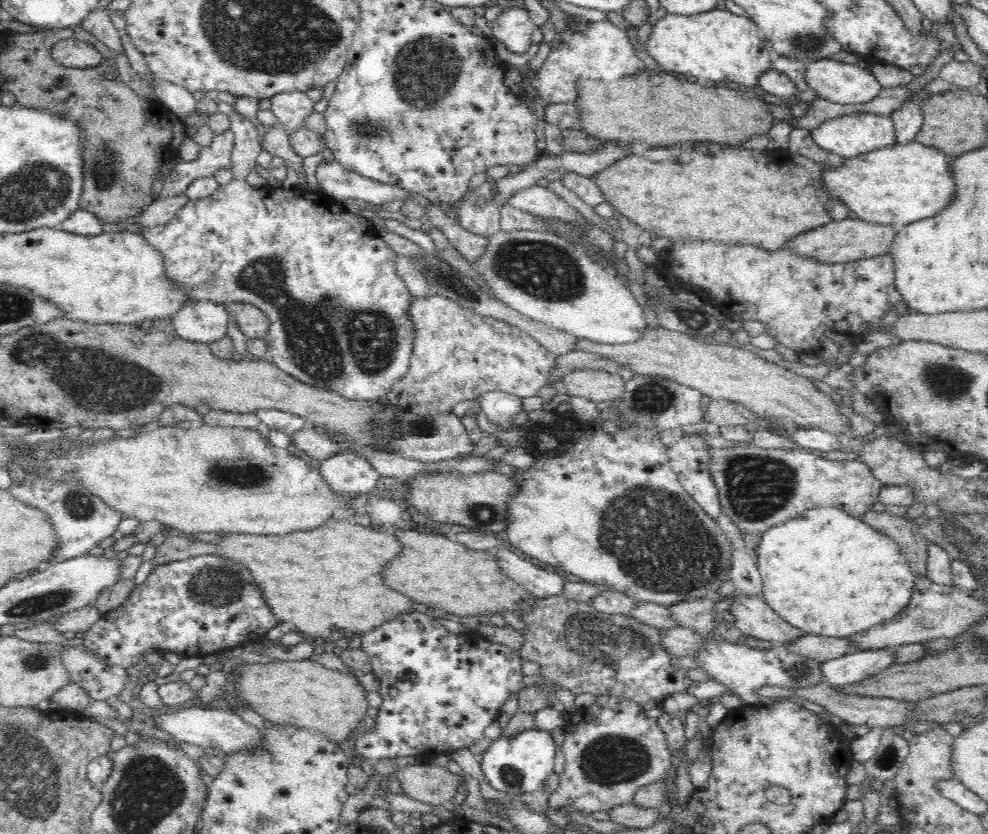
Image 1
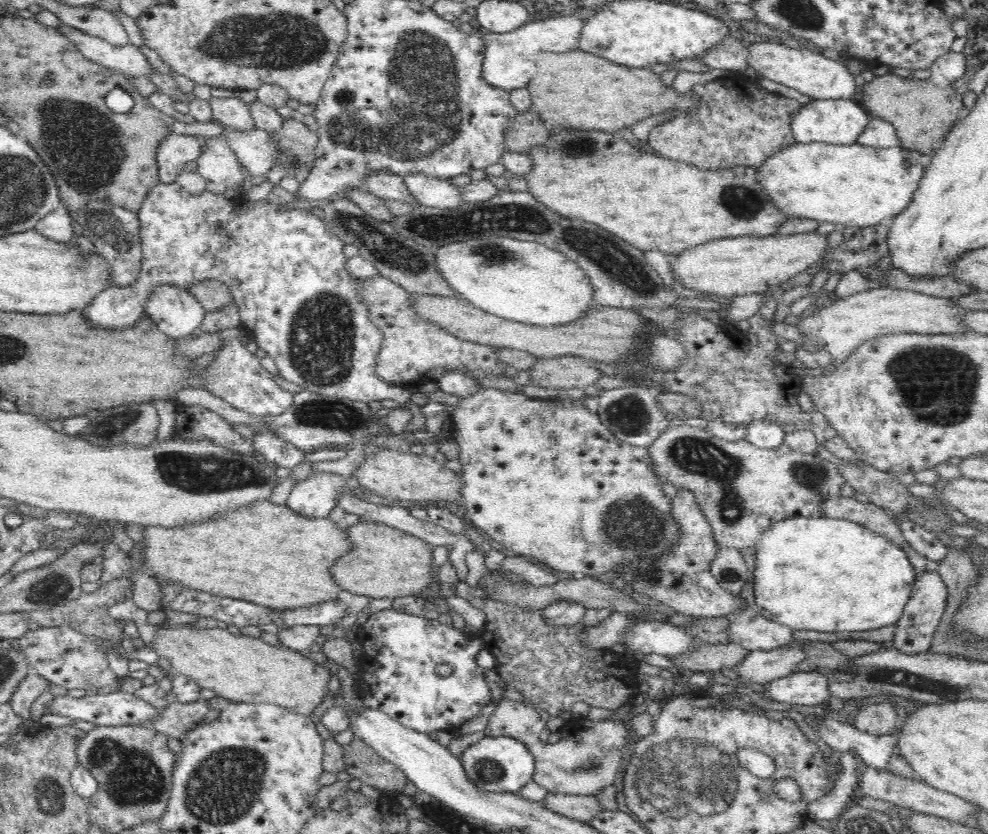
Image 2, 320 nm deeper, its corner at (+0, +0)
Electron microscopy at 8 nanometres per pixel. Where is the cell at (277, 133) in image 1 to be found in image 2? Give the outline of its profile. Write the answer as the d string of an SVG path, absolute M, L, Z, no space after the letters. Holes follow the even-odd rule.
M212 97L209 102L214 120L222 121L230 130L250 133L258 129L248 103L241 99Z

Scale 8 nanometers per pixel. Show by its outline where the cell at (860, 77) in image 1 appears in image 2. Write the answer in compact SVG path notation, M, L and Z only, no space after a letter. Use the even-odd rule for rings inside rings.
M759 39L757 43L748 46L748 49L751 56L749 64L759 77L794 88L812 99L851 100L860 90L860 87L856 86L856 77L842 62L830 59L826 52L808 45L797 49L779 44L777 40Z

